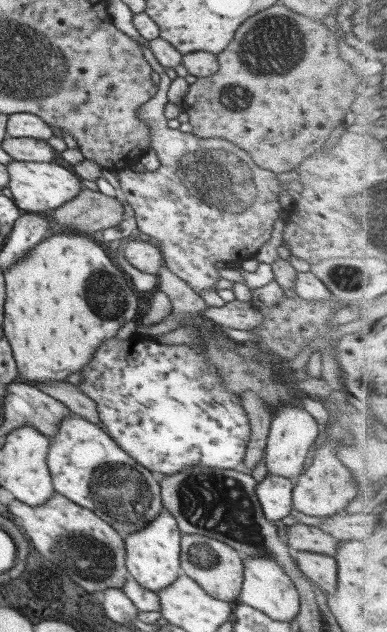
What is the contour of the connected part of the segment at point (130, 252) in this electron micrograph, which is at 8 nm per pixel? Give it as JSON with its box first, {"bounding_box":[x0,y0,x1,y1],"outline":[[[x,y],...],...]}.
{"bounding_box":[123,238,162,276],"outline":[[[139,238],[129,241],[123,249],[125,259],[139,271],[156,276],[156,272],[162,266],[160,249],[148,241]]]}

